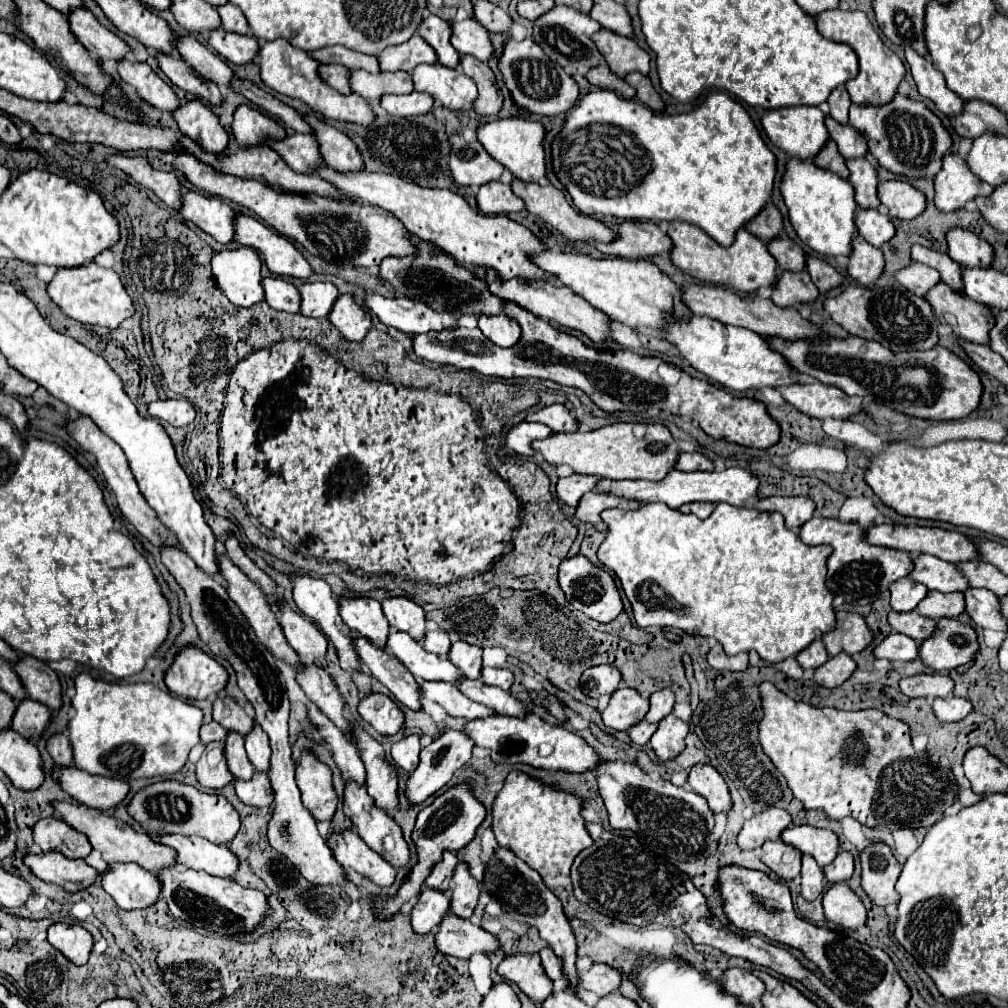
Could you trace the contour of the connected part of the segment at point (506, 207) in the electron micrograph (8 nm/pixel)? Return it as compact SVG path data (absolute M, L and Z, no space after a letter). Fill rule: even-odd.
M491 181L491 183L487 183L487 185L483 185L479 189L477 207L485 215L507 215L507 213L515 213L515 211L523 211L525 209L523 201L511 191L511 185L503 185L501 181Z

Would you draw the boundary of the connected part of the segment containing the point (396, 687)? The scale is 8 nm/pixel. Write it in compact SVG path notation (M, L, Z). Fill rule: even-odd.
M355 637L355 653L363 669L381 681L403 705L409 709L421 709L419 685L395 657L369 643L367 637Z

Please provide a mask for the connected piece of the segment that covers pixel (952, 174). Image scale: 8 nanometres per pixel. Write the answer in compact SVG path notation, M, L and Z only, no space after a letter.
M947 153L943 169L935 177L935 205L941 211L959 211L975 197L989 197L995 189L979 181L969 167L955 155Z

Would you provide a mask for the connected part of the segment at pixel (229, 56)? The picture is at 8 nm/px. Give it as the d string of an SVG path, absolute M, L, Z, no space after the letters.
M223 29L211 31L209 45L227 61L235 65L247 65L253 63L253 59L259 53L259 43L253 35L237 35Z

